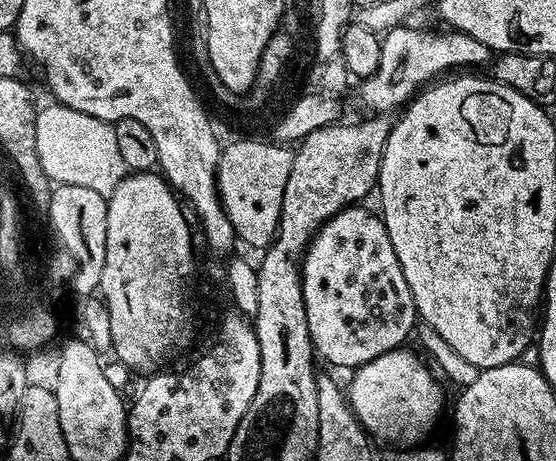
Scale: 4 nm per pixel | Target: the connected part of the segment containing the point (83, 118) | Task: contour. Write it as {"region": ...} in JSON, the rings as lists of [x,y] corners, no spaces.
{"region":[[[48,102],[45,108],[37,111],[36,145],[38,162],[42,162],[42,170],[46,170],[53,185],[87,186],[109,197],[126,175],[112,124],[90,114],[82,114],[82,110],[74,110],[65,104]]]}

